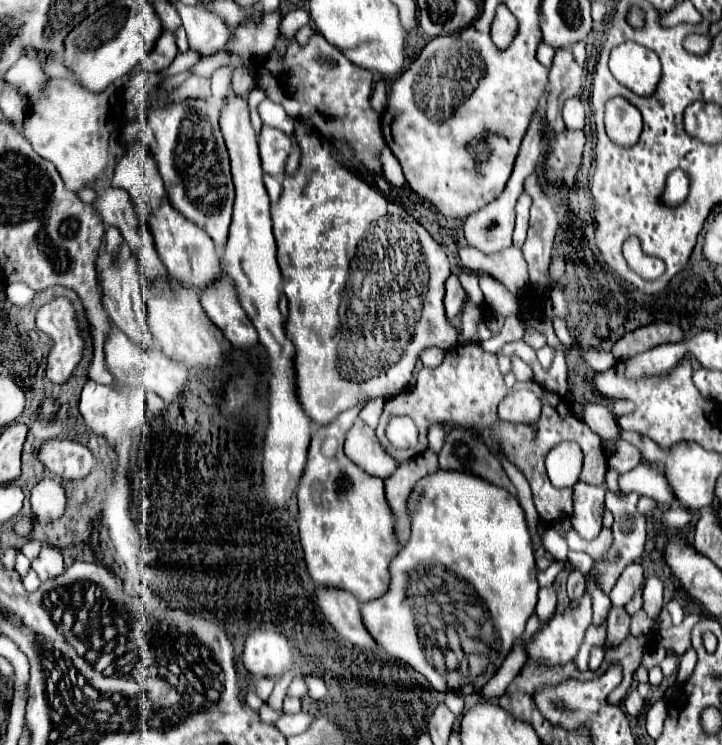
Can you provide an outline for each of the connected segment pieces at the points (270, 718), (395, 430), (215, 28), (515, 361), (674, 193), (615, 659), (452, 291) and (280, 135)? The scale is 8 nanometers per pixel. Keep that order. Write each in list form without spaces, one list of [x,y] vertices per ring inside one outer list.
[[[268,703],[260,707],[260,719],[266,723],[276,723],[284,715],[284,709],[272,709]]]
[[[398,417],[398,423],[390,423],[386,435],[394,447],[416,447],[418,443],[418,429],[408,417]]]
[[[174,1],[174,5],[178,7],[184,29],[188,33],[190,49],[196,49],[198,53],[202,53],[206,57],[206,55],[222,49],[228,43],[230,27],[220,15],[212,13],[210,9],[206,9],[202,5],[186,7],[180,1]]]
[[[512,357],[512,371],[514,371],[518,381],[532,381],[532,377],[534,377],[532,369],[518,357]]]
[[[672,171],[668,175],[668,181],[666,181],[666,193],[664,193],[666,197],[664,197],[664,201],[670,203],[670,205],[672,203],[678,205],[688,197],[688,189],[690,189],[688,175],[684,171]]]
[[[629,634],[620,647],[605,649],[604,660],[598,668],[598,673],[594,673],[594,675],[602,675],[602,672],[605,672],[610,665],[620,665],[622,673],[624,673],[622,683],[609,695],[608,703],[612,705],[622,703],[624,695],[628,693],[628,689],[632,685],[634,671],[640,665],[640,657],[642,657],[642,651],[644,651],[646,645],[648,645],[646,637],[632,637]]]
[[[450,275],[446,281],[446,295],[444,295],[444,311],[446,311],[448,319],[452,319],[460,313],[464,299],[466,299],[466,291],[462,289],[458,277]]]
[[[262,125],[258,133],[258,151],[262,161],[262,171],[274,177],[280,177],[284,171],[286,157],[290,153],[292,137],[286,135],[280,129],[272,129],[268,125]]]

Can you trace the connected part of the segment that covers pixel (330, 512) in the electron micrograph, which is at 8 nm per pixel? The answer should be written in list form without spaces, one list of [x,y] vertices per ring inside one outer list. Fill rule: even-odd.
[[[366,403],[340,413],[332,423],[314,431],[308,449],[308,461],[298,487],[300,543],[310,577],[318,587],[338,587],[352,593],[360,603],[374,601],[388,591],[390,561],[400,545],[394,529],[394,513],[384,495],[384,481],[370,477],[354,465],[342,451],[344,433]],[[320,483],[320,505],[312,499],[312,485]]]

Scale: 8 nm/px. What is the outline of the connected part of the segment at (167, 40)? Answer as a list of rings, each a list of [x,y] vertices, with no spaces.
[[[164,31],[162,37],[156,41],[154,49],[142,59],[140,67],[142,71],[164,71],[174,61],[176,53],[178,53],[178,47],[176,47],[174,33]]]

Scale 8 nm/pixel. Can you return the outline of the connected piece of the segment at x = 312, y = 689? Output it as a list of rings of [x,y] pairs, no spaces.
[[[308,675],[306,681],[308,681],[308,693],[312,699],[324,699],[326,697],[326,685],[320,679]]]

